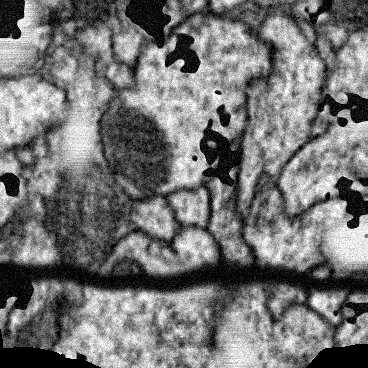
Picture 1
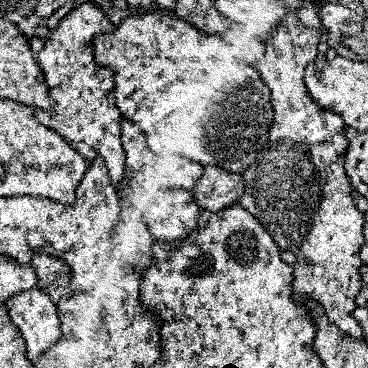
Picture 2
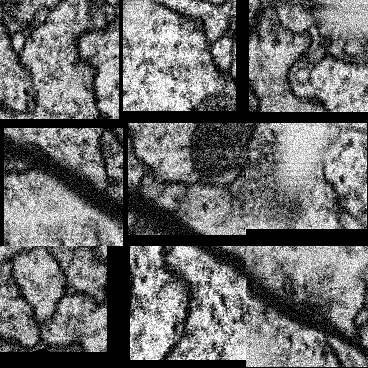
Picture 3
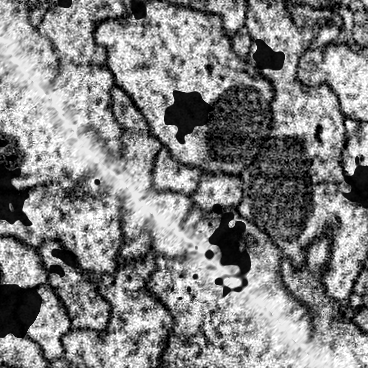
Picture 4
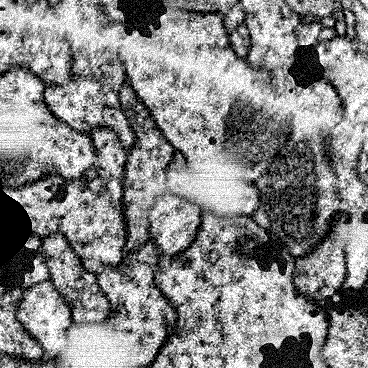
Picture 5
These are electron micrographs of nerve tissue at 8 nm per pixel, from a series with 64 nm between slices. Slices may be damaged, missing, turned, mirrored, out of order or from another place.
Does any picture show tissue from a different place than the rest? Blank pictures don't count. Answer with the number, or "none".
none

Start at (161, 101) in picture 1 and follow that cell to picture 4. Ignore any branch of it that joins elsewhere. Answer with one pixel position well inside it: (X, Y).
(178, 65)

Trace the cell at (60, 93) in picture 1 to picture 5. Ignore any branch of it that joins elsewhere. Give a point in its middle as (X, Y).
(361, 79)

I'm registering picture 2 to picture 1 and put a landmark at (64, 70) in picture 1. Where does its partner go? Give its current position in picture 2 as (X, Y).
(305, 51)

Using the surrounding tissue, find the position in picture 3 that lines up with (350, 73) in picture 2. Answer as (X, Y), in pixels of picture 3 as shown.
(335, 80)

